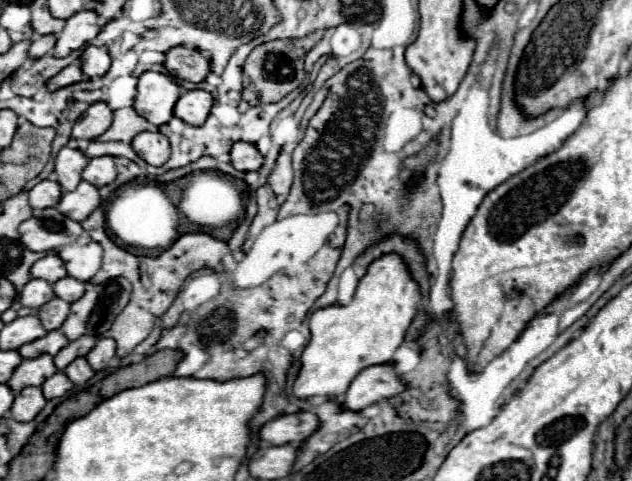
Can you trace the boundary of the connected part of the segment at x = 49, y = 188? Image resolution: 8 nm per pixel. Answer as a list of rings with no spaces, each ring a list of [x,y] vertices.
[[[43,180],[39,182],[37,186],[31,188],[29,192],[29,204],[31,208],[51,208],[51,206],[57,206],[61,198],[61,186],[53,180]]]

